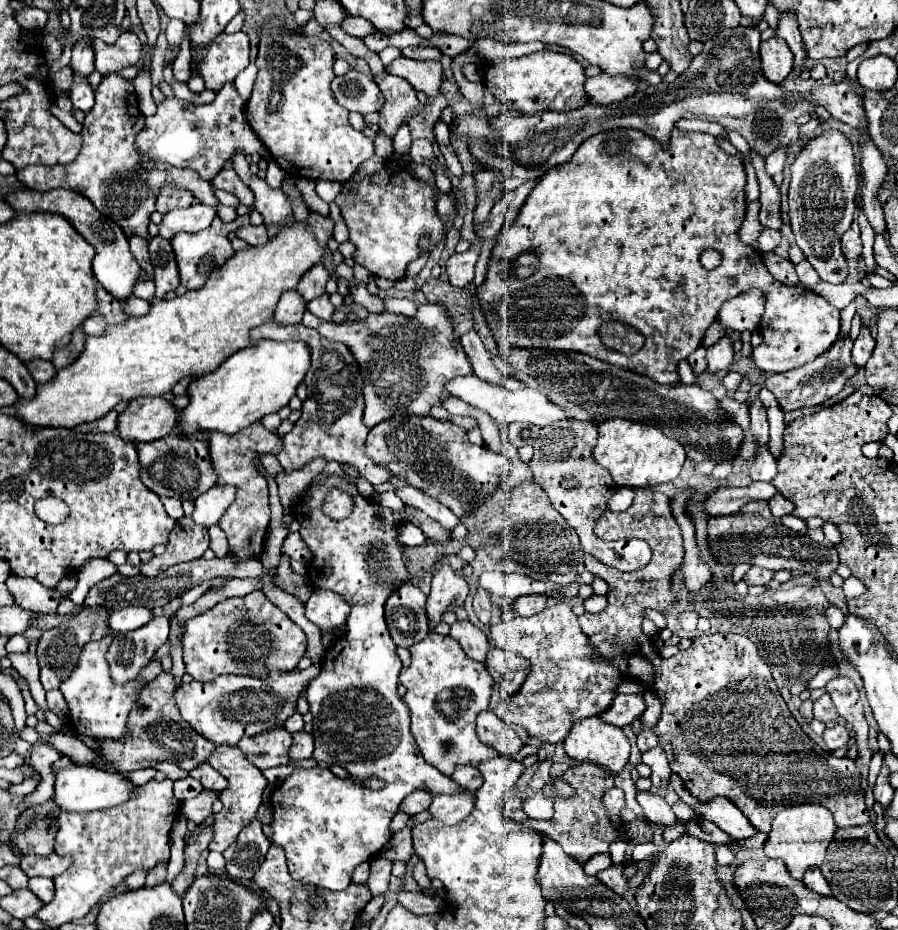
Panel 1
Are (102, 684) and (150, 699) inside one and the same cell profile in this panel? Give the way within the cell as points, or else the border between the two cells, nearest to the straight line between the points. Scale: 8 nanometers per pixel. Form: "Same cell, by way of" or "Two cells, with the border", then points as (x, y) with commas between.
Two cells, with the border (132, 734), (129, 727), (130, 713), (138, 707), (142, 691), (148, 685), (151, 685), (151, 682), (154, 682), (155, 678), (158, 678), (164, 671)

